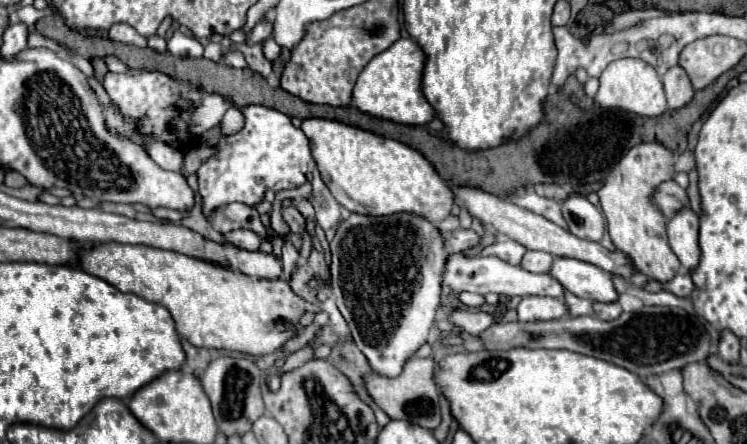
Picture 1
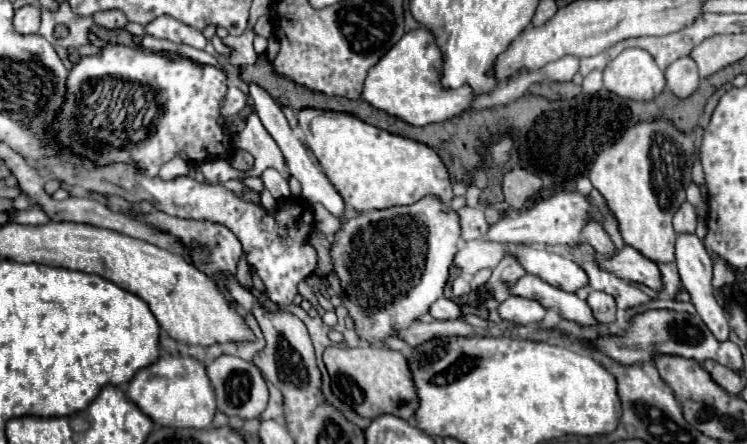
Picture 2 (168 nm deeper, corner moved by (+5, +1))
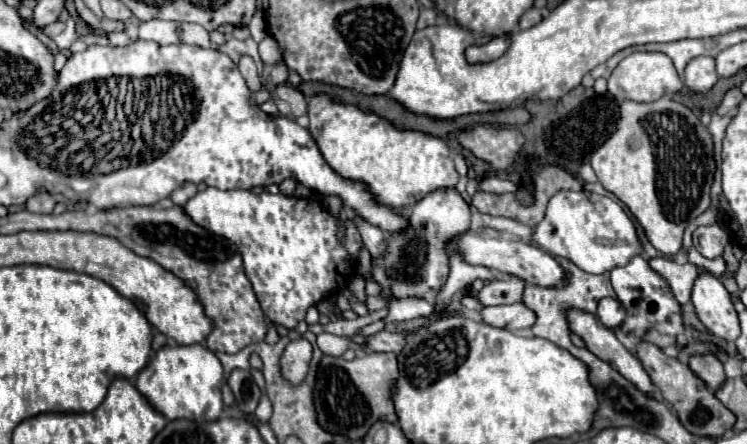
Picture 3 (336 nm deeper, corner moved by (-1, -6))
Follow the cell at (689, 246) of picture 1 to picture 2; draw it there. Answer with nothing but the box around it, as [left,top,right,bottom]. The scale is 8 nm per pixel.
[675,234,729,342]

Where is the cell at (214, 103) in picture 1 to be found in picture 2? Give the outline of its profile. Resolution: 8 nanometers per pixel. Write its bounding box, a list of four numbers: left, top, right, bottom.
[219,84,245,116]

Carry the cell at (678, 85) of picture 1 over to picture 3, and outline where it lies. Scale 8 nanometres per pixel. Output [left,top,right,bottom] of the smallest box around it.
[683,57,719,93]

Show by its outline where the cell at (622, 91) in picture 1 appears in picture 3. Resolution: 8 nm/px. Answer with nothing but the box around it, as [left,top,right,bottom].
[607,51,683,101]

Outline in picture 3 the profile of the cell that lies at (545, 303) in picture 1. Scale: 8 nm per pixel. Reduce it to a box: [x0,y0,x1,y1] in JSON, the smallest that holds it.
[479,303,533,331]

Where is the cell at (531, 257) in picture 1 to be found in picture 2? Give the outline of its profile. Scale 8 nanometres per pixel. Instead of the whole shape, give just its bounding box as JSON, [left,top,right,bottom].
[487,254,525,302]

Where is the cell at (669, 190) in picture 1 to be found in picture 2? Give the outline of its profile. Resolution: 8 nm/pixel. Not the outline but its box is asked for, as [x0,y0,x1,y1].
[673,202,697,232]

